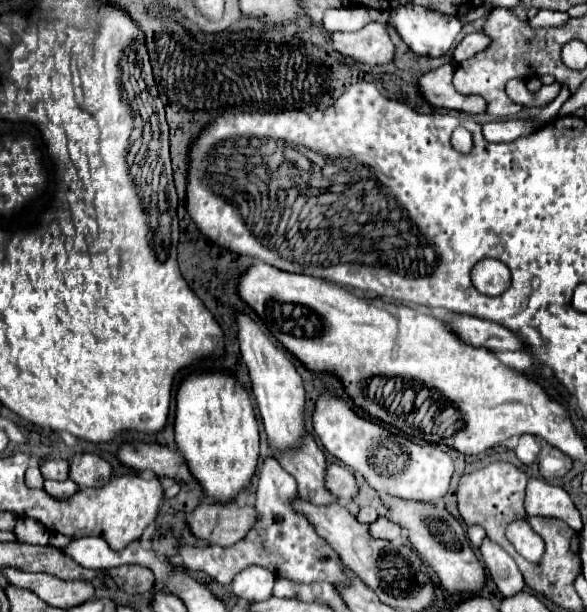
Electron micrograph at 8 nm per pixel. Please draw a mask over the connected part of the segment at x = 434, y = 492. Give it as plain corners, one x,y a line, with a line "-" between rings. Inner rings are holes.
323,390
315,402
313,430
329,454
339,458
353,472
359,472
379,494
391,494
405,500
437,502
449,488
453,460
447,452
439,450
437,446
415,444
405,436
387,432
385,426
373,422
371,418
359,416
331,390

